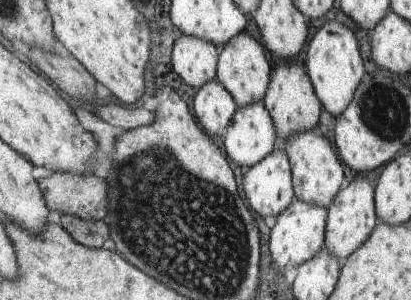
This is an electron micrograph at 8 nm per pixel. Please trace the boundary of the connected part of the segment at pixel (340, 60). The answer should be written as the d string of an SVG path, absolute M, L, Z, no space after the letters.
M335 20L325 22L316 29L313 39L307 44L307 55L303 55L305 69L312 78L313 89L320 97L325 110L337 118L353 101L356 89L360 87L361 78L365 76L363 60L359 54L359 44L353 32L343 23Z

